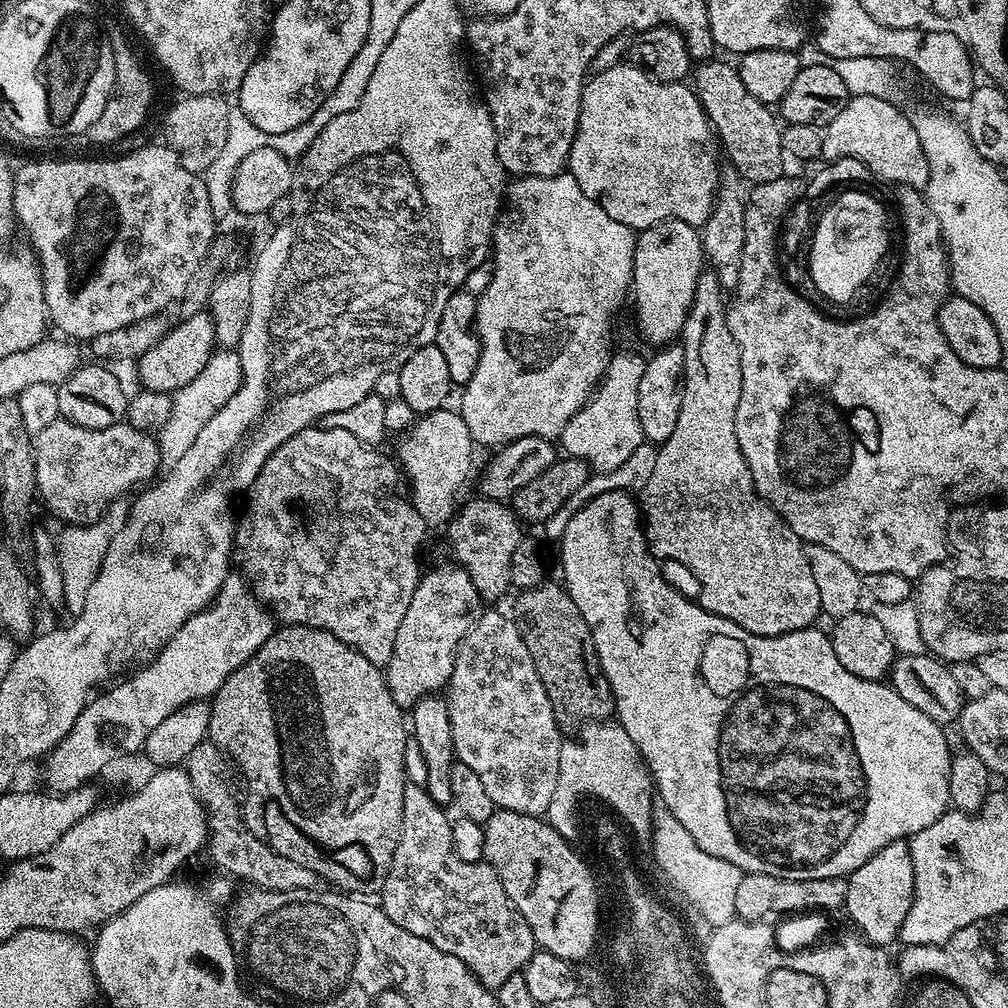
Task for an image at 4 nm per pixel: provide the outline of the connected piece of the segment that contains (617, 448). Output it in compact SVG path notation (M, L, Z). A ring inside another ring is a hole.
M632 350L615 351L600 386L560 431L558 444L565 455L587 460L597 472L616 470L644 443L638 419L638 385L647 361Z

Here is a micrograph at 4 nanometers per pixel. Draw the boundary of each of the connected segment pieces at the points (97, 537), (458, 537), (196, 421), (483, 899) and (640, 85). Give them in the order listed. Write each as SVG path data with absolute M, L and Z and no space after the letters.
M121 498L113 502L103 514L92 524L73 524L61 527L60 541L54 544L55 551L60 553L60 569L64 583L63 607L68 607L72 614L86 606L86 590L94 586L94 578L98 578L102 558L106 558L106 550L110 550L110 542L114 542L114 534L122 530L128 517L130 504Z
M475 498L468 505L461 507L456 515L448 521L446 531L448 540L452 543L452 548L456 551L455 558L467 572L477 587L478 594L484 602L496 600L504 591L509 591L512 579L510 578L510 562L514 558L514 550L518 542L522 539L522 521L515 511L503 500L486 500Z
M216 350L213 351L210 362L206 362L205 368L191 382L186 382L186 386L171 393L170 418L166 418L166 426L162 426L162 430L158 433L160 454L165 465L170 466L174 462L178 462L178 458L182 458L182 454L186 454L186 450L190 450L190 446L194 443L194 438L198 438L202 426L206 426L206 422L210 422L210 418L214 418L216 411L222 406L226 406L226 402L230 402L230 398L234 398L239 385L239 351Z
M405 783L402 830L378 903L390 922L398 922L402 930L410 930L410 934L426 938L438 950L454 954L494 990L510 974L524 971L538 945L530 926L526 926L526 918L506 898L506 890L502 890L492 867L487 862L462 862L454 854L453 821L444 812L424 785Z
M628 62L618 63L610 70L602 70L589 75L585 79L582 98L580 99L578 130L574 134L574 142L570 146L567 171L572 173L572 177L576 179L578 186L582 186L585 194L590 198L599 200L600 205L606 210L606 214L610 214L610 218L615 218L617 222L622 222L622 226L633 230L643 230L663 220L674 219L686 222L697 230L702 229L704 223L712 215L717 193L722 187L720 160L722 164L716 133L712 131L712 125L708 122L708 116L704 113L704 107L701 106L700 99L696 97L695 91L687 83L668 84L666 81L658 81L643 67L633 66Z

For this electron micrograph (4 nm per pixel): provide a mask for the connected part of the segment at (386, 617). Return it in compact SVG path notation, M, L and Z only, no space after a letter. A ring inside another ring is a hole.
M313 426L294 434L294 438L286 438L286 442L282 442L282 446L278 446L278 450L274 450L274 454L266 458L262 470L248 488L246 493L248 501L244 504L244 513L241 516L239 513L236 524L234 556L237 561L240 559L241 569L239 568L239 571L248 581L252 593L260 599L260 603L281 625L301 624L318 630L326 630L334 634L334 638L346 642L351 648L358 650L366 658L370 658L370 662L385 666L393 653L398 626L401 625L406 608L421 580L422 568L416 561L416 544L423 542L426 525L422 522L422 517L418 515L418 510L414 510L411 499L407 495L400 496L402 476L397 465L393 461L392 465L382 453L376 451L380 450L363 444L361 440L354 438L354 434L341 428Z

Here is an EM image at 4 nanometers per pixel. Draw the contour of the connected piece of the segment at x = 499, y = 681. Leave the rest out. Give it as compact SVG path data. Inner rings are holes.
M485 611L473 627L462 638L457 646L456 657L453 660L453 672L446 685L446 699L450 710L450 734L454 738L454 750L459 763L470 766L474 774L482 781L482 787L486 789L486 794L490 802L497 809L505 808L518 814L527 816L543 817L550 806L550 798L554 798L554 786L558 786L558 758L560 757L560 745L562 743L562 728L556 723L554 710L551 709L550 698L547 697L546 688L542 684L538 672L535 670L534 659L530 656L530 651L526 648L519 627L511 615L503 616L500 612Z

